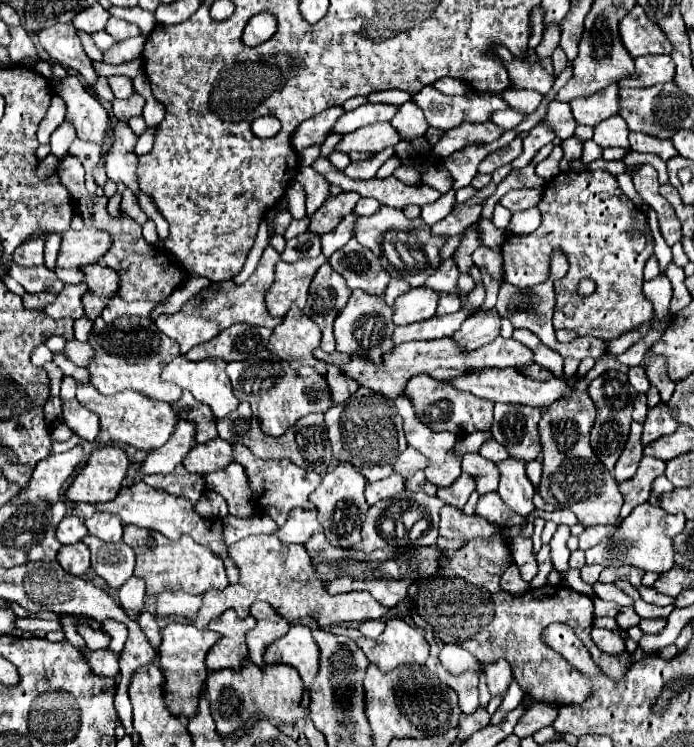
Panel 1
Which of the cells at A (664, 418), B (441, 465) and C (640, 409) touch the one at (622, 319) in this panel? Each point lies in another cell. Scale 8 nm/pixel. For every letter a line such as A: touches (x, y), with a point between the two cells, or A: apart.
A: apart
B: apart
C: apart

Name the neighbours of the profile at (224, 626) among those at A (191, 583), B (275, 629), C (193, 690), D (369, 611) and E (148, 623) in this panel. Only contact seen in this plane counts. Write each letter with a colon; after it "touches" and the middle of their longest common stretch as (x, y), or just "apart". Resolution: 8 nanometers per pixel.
A: apart
B: touches (248, 632)
C: touches (212, 647)
D: touches (224, 612)
E: apart

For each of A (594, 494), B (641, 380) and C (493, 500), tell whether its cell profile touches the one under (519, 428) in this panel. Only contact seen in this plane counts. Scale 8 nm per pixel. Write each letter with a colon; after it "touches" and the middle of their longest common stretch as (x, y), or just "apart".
A: touches (539, 434)
B: apart
C: apart

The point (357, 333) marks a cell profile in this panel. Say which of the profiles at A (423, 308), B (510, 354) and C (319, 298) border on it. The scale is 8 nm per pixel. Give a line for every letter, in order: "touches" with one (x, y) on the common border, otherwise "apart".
A: touches (391, 317)
B: touches (370, 361)
C: touches (335, 320)

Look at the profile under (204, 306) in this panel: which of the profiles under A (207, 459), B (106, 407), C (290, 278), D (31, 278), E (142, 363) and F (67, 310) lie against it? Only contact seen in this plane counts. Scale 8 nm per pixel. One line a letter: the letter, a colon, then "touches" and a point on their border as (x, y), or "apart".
A: apart
B: apart
C: touches (268, 291)
D: apart
E: touches (168, 336)
F: apart

